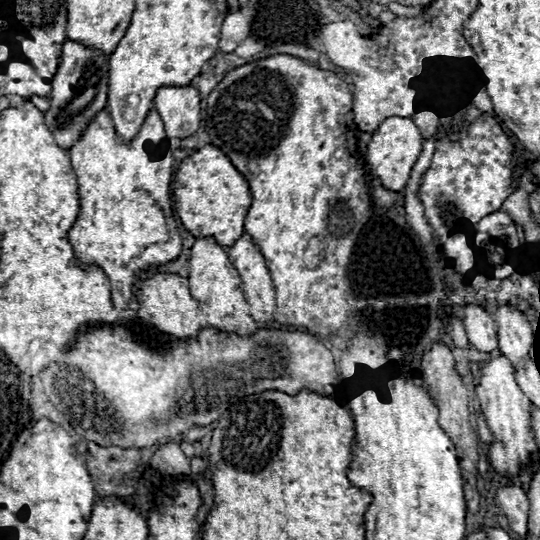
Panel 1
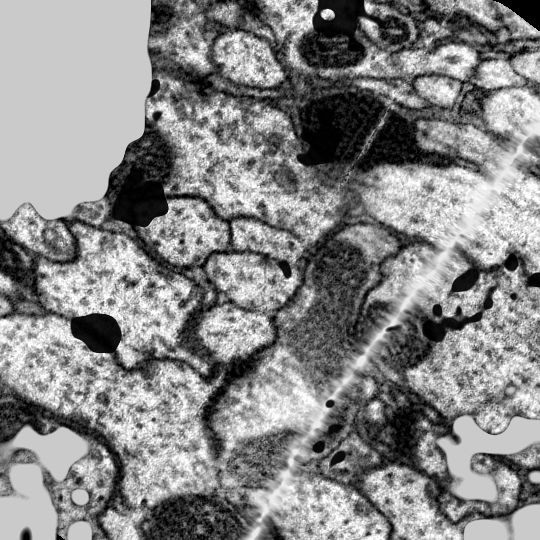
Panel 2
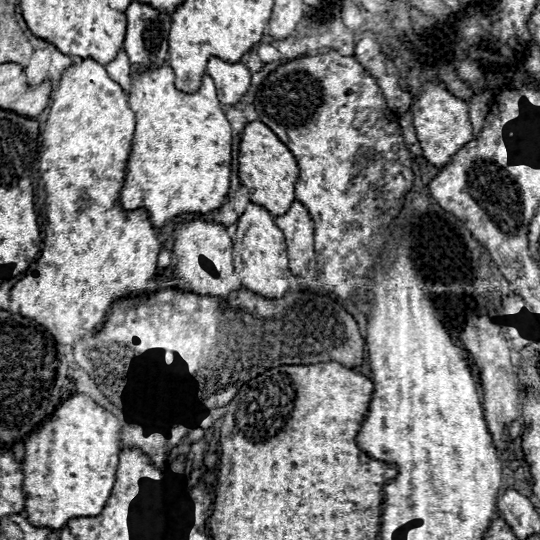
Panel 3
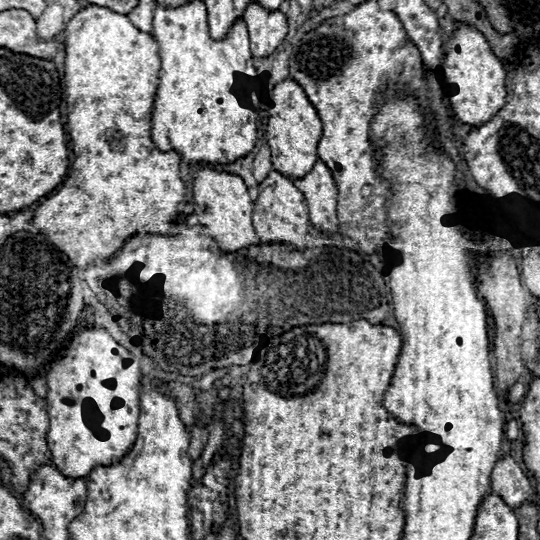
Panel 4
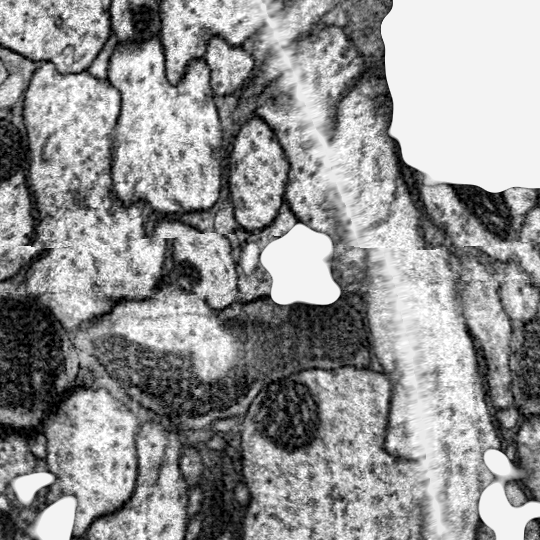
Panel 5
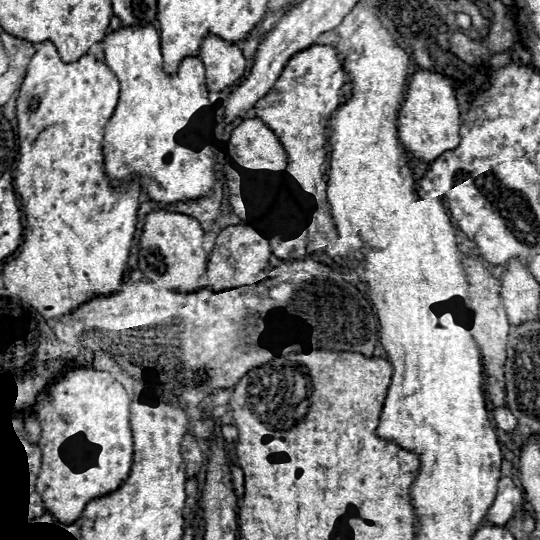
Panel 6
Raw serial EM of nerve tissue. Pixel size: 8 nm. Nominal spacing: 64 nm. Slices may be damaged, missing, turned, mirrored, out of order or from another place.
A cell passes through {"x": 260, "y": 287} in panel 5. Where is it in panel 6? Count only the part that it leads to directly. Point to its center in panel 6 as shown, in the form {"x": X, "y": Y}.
{"x": 248, "y": 253}

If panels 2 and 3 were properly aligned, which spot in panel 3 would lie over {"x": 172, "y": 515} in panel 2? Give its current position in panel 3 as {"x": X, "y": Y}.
{"x": 26, "y": 335}

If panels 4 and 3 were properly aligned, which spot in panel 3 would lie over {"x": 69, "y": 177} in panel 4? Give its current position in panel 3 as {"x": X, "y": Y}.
{"x": 41, "y": 252}

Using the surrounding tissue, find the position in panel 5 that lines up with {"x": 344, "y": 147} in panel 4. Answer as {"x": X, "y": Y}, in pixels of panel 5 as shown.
{"x": 311, "y": 194}

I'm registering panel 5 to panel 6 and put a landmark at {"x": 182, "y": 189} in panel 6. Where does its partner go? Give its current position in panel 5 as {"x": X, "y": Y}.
{"x": 185, "y": 194}

